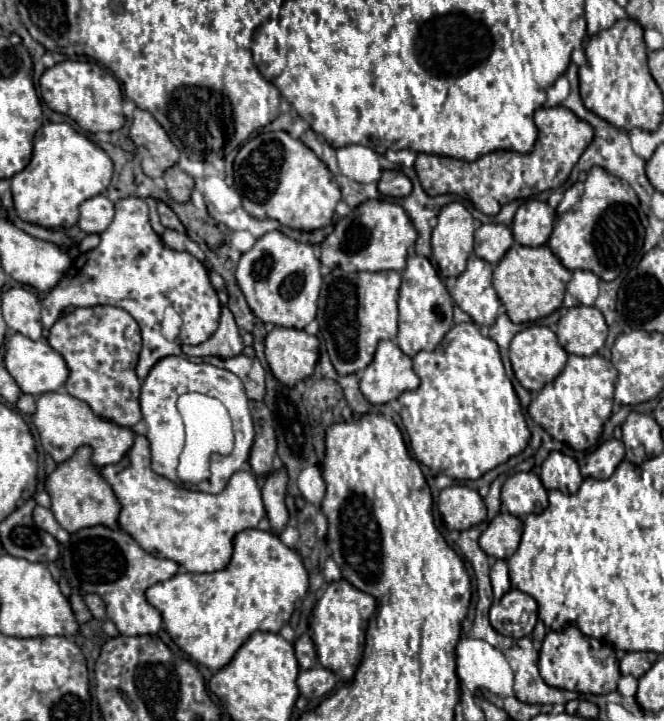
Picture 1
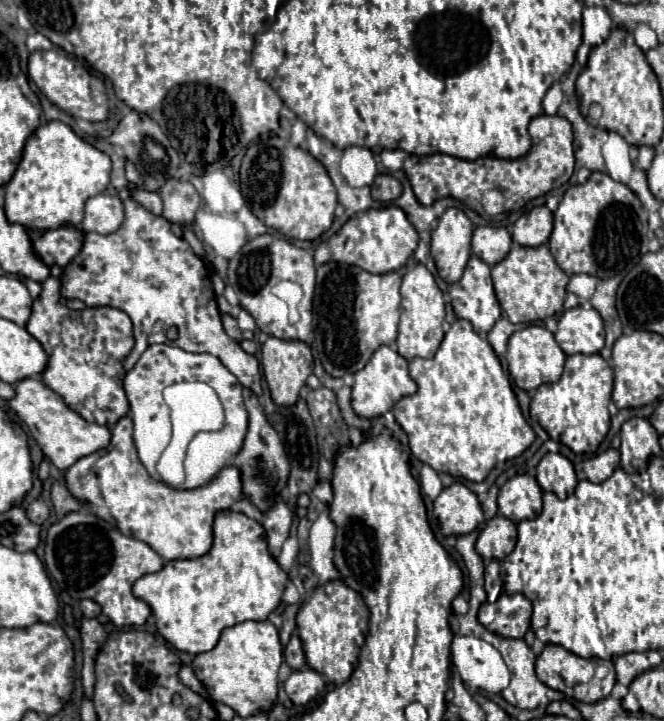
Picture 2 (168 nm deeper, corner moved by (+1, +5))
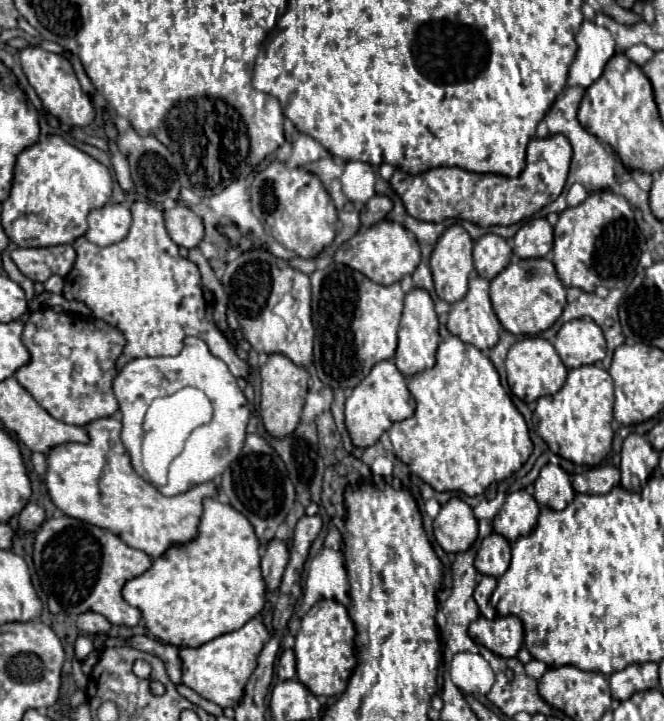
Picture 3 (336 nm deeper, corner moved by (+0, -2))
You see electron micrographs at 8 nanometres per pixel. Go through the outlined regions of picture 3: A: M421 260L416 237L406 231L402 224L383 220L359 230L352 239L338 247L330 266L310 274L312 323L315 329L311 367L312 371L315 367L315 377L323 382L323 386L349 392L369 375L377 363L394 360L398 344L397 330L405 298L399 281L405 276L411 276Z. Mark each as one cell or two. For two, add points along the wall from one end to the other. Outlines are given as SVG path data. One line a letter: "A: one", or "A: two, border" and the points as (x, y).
A: two, border (333, 262), (346, 264), (379, 284), (386, 285), (398, 282)

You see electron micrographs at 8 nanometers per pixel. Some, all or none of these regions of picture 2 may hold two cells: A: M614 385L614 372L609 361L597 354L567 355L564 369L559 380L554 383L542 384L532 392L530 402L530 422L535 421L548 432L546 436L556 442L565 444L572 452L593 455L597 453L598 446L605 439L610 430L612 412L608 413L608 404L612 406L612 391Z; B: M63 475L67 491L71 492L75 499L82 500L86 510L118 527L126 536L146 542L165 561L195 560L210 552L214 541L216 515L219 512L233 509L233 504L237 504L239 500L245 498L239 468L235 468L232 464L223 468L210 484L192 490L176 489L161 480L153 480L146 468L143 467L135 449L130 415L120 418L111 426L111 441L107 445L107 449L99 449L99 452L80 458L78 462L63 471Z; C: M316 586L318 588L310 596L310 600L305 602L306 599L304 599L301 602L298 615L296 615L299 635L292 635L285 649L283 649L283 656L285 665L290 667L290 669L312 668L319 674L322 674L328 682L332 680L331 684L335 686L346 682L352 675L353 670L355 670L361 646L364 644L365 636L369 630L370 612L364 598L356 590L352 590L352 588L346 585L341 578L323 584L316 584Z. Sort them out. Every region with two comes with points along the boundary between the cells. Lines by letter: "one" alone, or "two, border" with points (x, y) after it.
A: one
B: one
C: two, border (299, 635), (303, 651), (307, 666)

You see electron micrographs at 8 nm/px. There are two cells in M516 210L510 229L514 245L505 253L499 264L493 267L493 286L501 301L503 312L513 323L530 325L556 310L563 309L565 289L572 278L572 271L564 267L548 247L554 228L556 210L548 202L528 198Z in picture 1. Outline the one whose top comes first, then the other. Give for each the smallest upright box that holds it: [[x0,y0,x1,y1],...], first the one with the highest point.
[[510,198,556,247],[493,242,572,325]]

